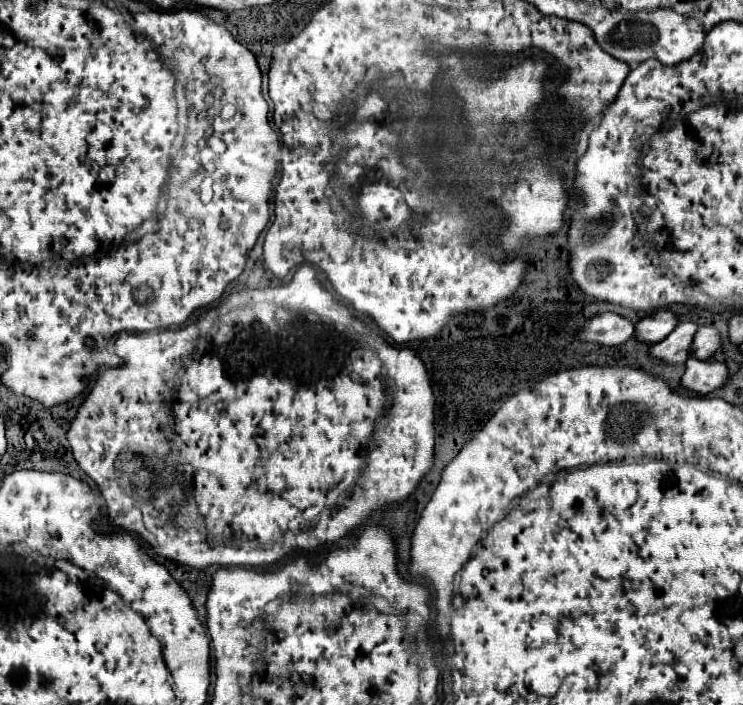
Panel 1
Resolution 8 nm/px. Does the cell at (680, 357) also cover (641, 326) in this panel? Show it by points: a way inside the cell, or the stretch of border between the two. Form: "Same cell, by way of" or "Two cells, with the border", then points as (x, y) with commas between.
Two cells, with the border (651, 344), (656, 344), (662, 341), (662, 339), (666, 339), (676, 329), (680, 321)

